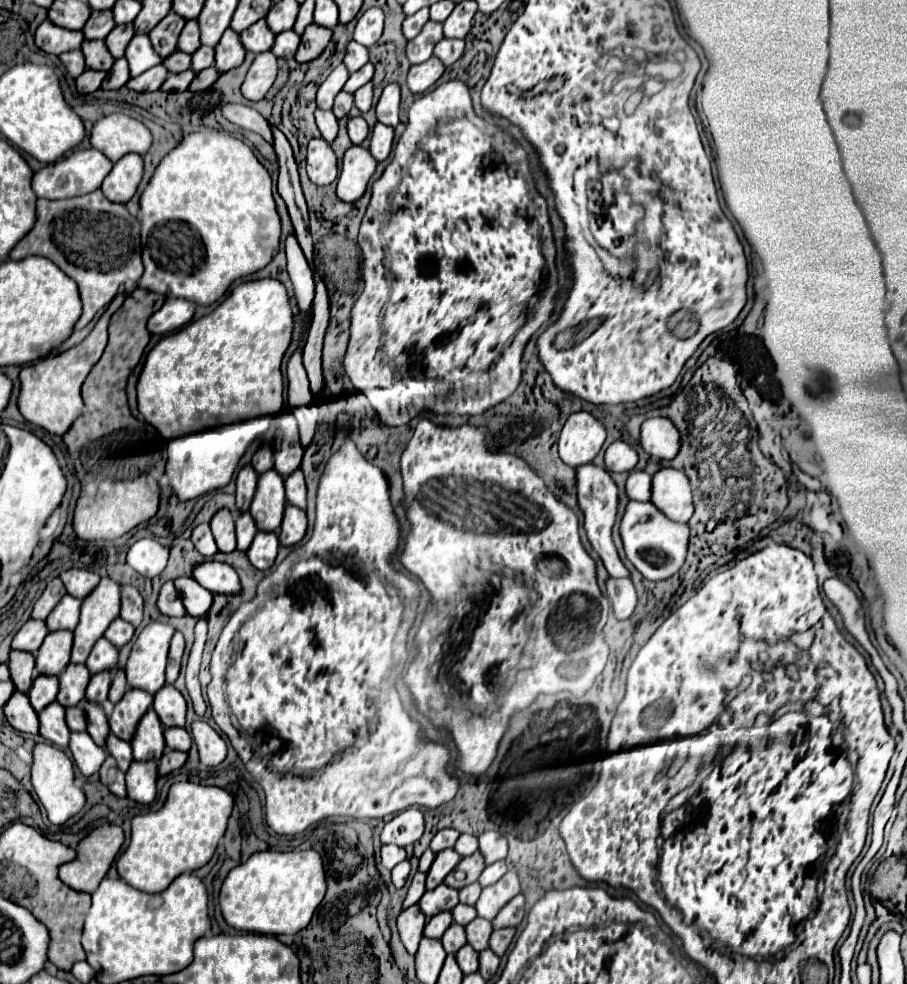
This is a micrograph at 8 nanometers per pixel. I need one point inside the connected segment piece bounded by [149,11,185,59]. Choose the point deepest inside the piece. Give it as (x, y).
(163, 37)

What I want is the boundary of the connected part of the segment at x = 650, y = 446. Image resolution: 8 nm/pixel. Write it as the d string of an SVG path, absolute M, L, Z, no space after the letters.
M651 417L641 425L639 443L657 459L673 459L679 453L679 431L667 417Z

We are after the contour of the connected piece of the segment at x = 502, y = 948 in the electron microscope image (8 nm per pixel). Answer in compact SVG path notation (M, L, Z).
M499 929L499 931L493 931L491 939L489 939L489 949L495 953L495 955L503 955L511 943L515 935L515 929Z

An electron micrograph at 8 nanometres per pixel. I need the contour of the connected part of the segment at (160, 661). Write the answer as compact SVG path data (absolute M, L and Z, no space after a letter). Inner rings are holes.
M149 623L137 637L125 673L129 687L157 693L165 685L165 665L169 641L175 629L167 623Z

